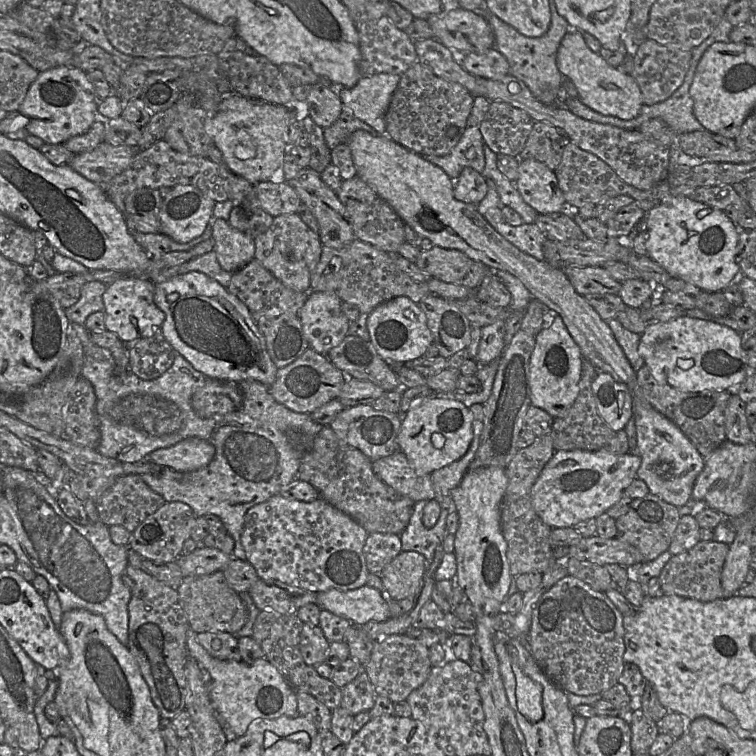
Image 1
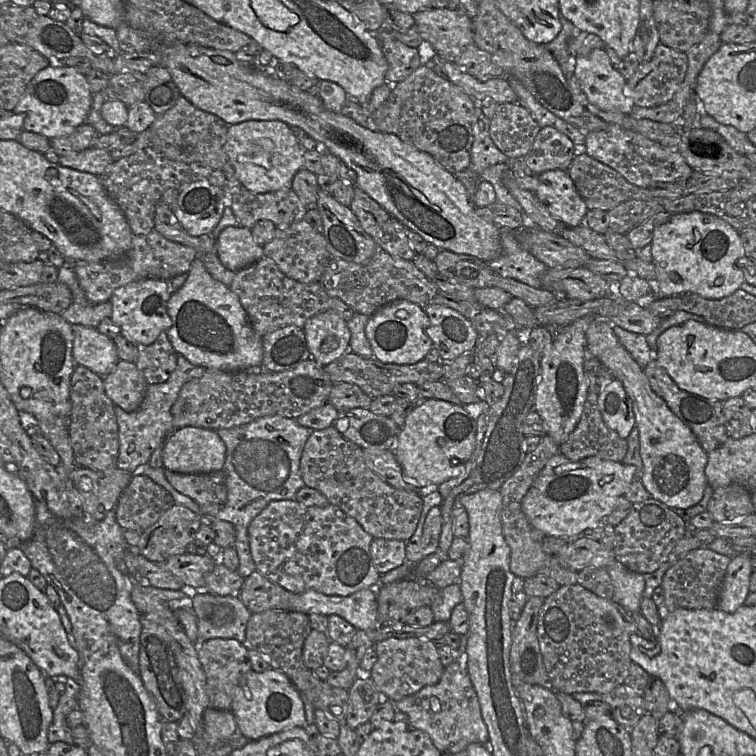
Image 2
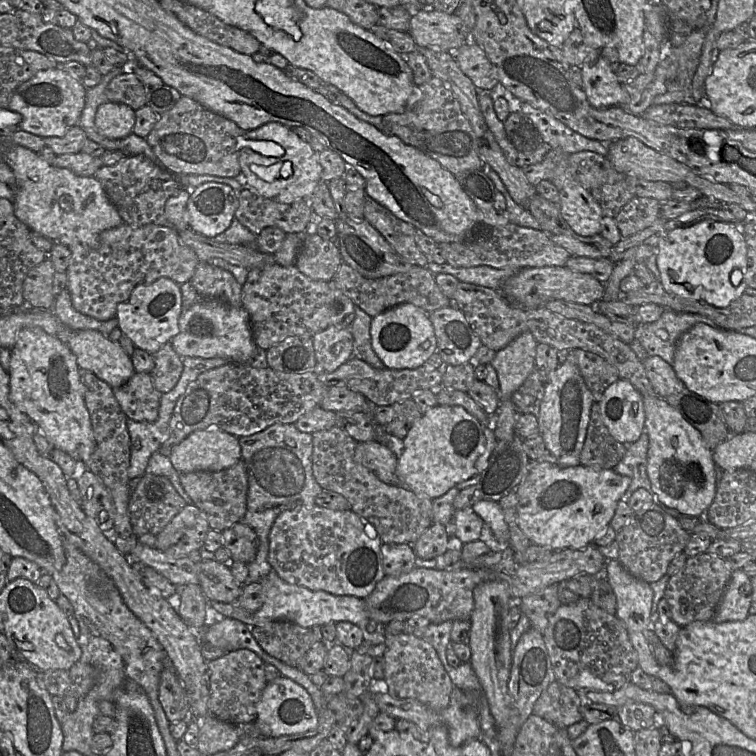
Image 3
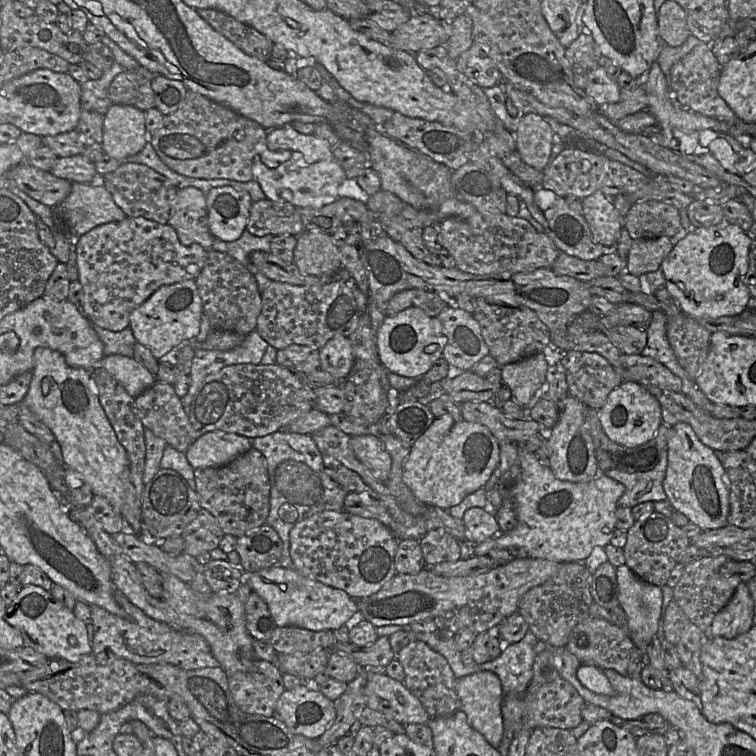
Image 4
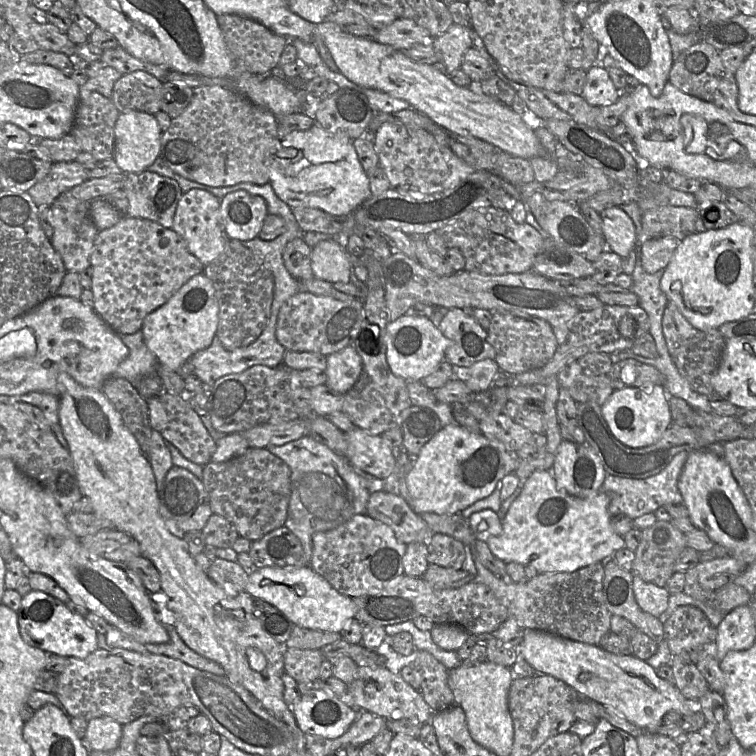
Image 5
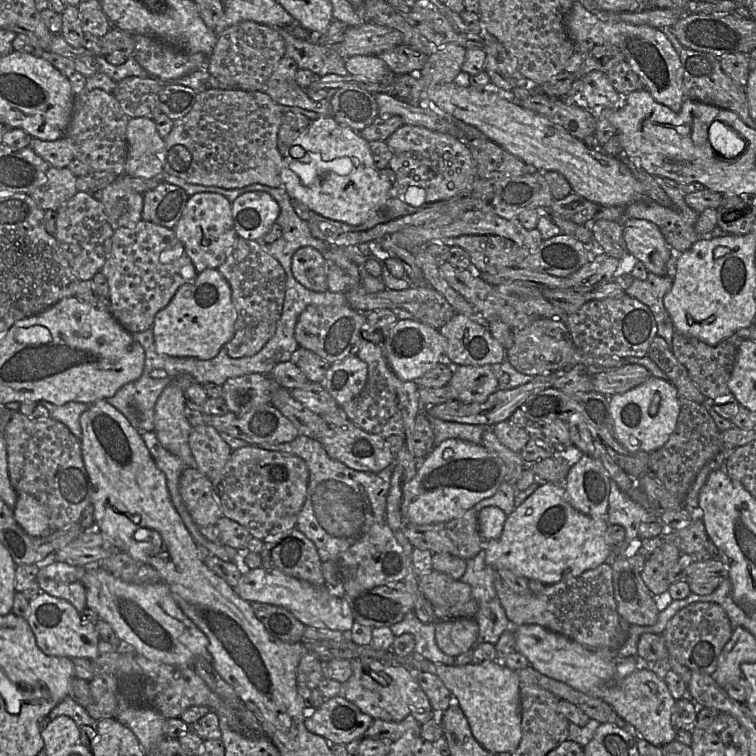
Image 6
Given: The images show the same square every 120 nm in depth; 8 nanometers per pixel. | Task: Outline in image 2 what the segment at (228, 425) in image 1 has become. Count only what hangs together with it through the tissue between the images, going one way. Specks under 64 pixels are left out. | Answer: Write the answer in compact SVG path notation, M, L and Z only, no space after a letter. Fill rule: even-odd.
M178 355L177 367L167 381L159 384L149 384L145 397L139 408L127 412L115 405L115 414L118 423L119 455L117 467L134 474L146 465L152 453L165 441L168 435L174 432L171 408L178 398L182 387L197 378L202 377L208 369L190 363L182 355ZM280 415L264 416L241 426L216 430L226 445L226 459L222 471L226 476L227 501L212 518L203 516L199 505L192 498L175 491L163 479L161 483L150 474L145 475L165 488L176 504L189 508L203 520L209 522L217 519L233 524L236 531L234 547L239 557L237 571L246 578L256 569L249 546L249 525L271 501L294 500L296 493L305 486L300 460L305 444L313 431L301 426L296 419Z

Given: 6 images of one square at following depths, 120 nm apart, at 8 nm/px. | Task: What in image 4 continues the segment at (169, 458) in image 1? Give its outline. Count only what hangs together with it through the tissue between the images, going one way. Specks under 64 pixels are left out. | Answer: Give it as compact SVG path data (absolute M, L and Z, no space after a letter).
M224 431L207 432L186 450L185 456L194 469L219 467L253 448L250 438Z

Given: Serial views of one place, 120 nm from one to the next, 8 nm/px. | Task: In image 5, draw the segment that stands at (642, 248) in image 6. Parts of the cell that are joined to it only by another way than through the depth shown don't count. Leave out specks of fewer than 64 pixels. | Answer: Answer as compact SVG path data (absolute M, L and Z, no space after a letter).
M619 207L607 208L599 213L602 218L602 236L609 249L622 258L638 246L638 235L632 219Z

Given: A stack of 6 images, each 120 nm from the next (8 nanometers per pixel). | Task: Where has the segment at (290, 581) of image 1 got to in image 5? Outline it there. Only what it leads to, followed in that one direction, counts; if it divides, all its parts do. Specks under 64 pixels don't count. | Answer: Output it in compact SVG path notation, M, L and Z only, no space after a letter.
M357 514L334 529L316 532L312 536L309 566L339 593L357 598L377 593L404 575L406 545L397 539L388 525L366 514Z

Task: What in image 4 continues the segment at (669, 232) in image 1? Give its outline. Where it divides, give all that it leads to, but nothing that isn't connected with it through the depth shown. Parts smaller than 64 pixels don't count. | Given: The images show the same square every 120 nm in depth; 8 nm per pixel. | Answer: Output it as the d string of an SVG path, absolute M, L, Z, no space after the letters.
M728 222L693 229L674 245L661 264L665 288L678 300L681 310L694 319L741 315L751 297L745 283L750 245L747 233Z

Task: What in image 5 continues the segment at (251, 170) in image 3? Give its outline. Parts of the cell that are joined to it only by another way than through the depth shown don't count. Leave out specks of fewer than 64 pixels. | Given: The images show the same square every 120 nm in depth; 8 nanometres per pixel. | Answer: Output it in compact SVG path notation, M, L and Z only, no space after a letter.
M318 124L304 131L294 131L280 140L282 147L299 151L295 158L274 157L269 164L269 184L276 195L291 208L310 207L320 209L333 216L347 216L354 213L370 196L368 174L359 162L353 140L345 134L332 133Z

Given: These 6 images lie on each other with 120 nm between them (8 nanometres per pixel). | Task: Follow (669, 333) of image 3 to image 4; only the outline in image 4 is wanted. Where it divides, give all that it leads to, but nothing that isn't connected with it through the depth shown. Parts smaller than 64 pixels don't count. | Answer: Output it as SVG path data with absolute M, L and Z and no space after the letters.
M656 310L652 312L646 333L647 344L641 354L653 358L666 366L673 374L681 379L683 387L683 378L687 378L687 374L676 359L668 341L667 318L663 311Z

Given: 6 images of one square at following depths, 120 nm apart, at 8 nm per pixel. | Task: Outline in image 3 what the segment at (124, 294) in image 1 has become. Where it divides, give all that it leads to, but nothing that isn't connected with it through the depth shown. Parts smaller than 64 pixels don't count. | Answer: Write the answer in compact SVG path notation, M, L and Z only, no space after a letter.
M162 277L150 284L140 284L130 297L118 304L118 327L133 341L137 348L156 353L179 333L179 317L184 309L180 285Z

